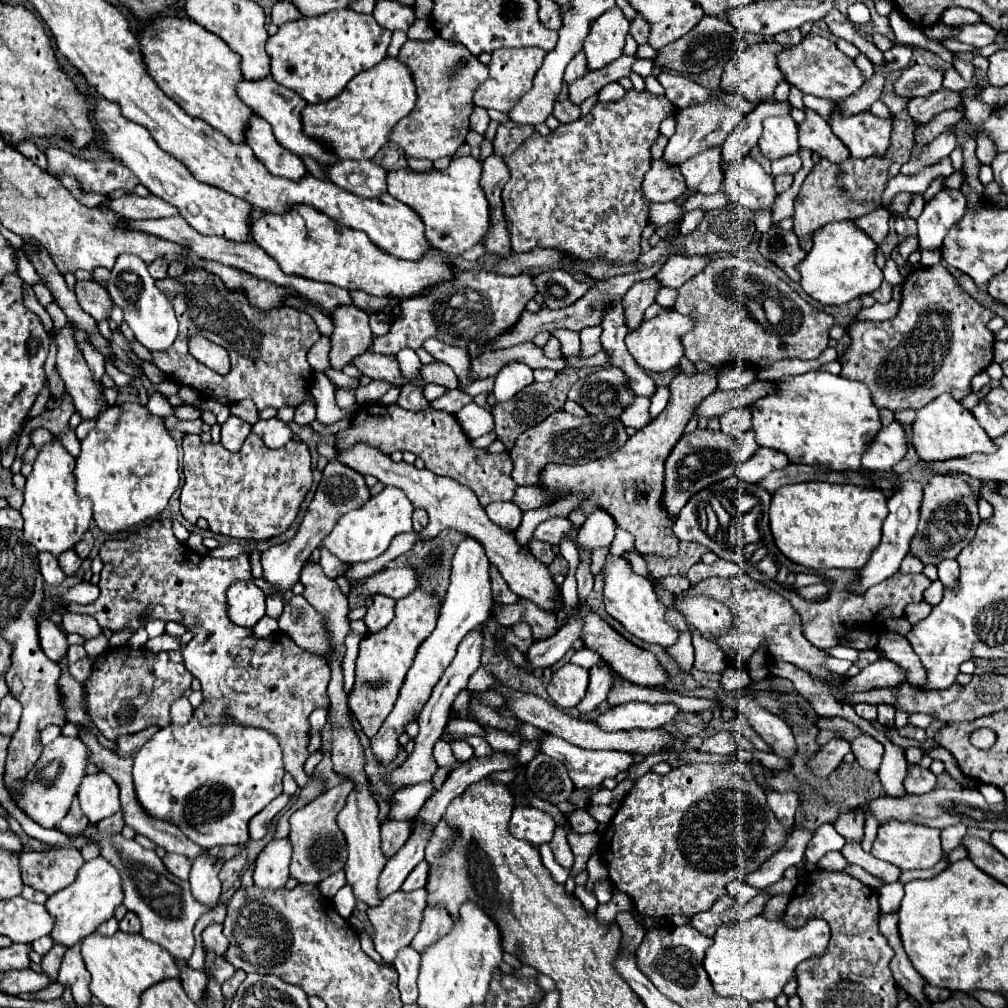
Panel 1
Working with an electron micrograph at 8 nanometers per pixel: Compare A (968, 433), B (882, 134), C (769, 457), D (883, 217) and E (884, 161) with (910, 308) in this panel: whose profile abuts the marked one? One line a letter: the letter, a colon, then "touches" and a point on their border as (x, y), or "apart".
A: touches (940, 395)
B: apart
C: apart
D: apart
E: apart

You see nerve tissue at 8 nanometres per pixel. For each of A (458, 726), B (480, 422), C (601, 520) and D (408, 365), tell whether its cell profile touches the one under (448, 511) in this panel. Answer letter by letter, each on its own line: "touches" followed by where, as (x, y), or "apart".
A: apart
B: apart
C: apart
D: apart

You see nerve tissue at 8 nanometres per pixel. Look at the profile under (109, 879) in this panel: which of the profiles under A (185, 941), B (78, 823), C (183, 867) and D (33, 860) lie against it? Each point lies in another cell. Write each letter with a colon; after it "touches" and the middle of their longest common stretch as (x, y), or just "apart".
A: touches (118, 874)
B: apart
C: apart
D: touches (71, 882)

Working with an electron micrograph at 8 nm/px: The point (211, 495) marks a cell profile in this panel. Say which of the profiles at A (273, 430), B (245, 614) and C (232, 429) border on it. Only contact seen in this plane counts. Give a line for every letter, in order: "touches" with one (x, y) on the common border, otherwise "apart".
A: touches (265, 444)
B: apart
C: touches (238, 449)

